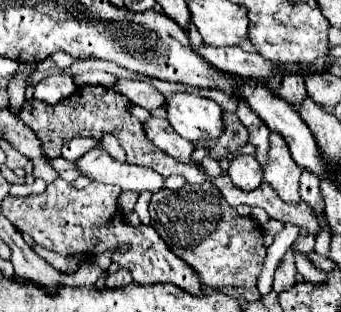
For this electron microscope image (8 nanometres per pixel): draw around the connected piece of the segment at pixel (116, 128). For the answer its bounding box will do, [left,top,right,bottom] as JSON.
[21,86,205,182]

